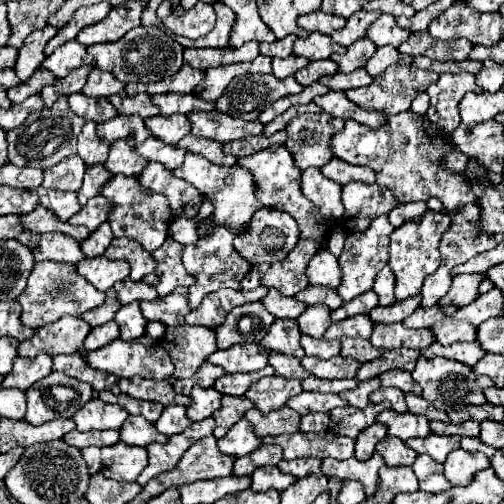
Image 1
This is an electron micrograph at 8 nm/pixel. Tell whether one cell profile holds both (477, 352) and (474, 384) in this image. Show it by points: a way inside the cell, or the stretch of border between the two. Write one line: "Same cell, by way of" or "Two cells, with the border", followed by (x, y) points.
Two cells, with the border (421, 357), (424, 357), (425, 359), (442, 357), (450, 360), (457, 360), (458, 362), (473, 367)

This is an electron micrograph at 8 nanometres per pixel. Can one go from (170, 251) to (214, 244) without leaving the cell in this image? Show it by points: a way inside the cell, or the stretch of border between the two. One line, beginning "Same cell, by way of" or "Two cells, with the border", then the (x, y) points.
Two cells, with the border (183, 245), (182, 262), (184, 263), (184, 266), (186, 267), (188, 274), (191, 274), (195, 278), (194, 284), (188, 287)

